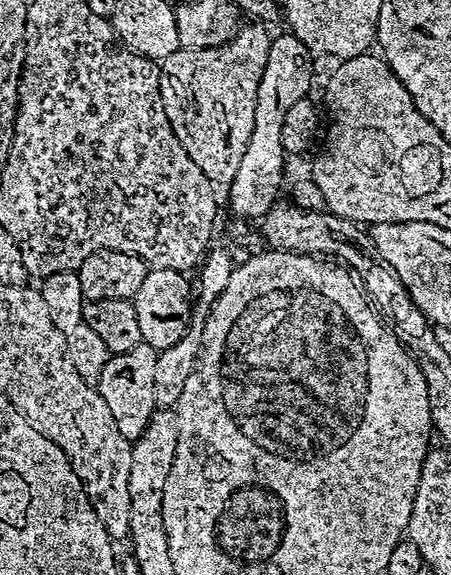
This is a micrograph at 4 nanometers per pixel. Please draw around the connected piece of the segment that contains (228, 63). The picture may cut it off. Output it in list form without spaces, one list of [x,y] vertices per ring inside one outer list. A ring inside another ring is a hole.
[[[248,23],[233,41],[219,49],[204,49],[201,53],[181,51],[162,63],[160,94],[166,119],[170,119],[178,143],[186,147],[186,155],[217,186],[231,185],[238,167],[242,167],[242,155],[246,155],[254,131],[258,89],[271,45],[272,37],[265,26]]]

